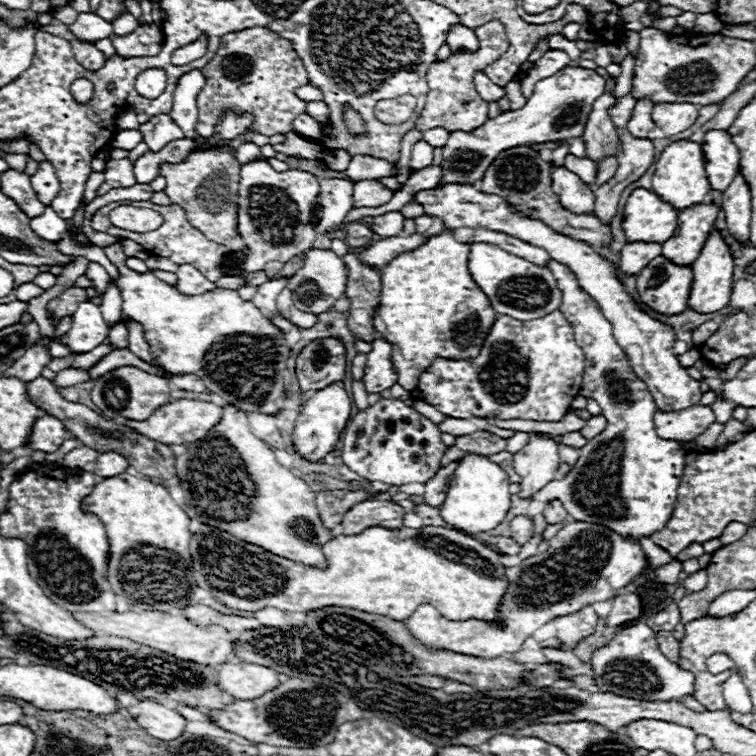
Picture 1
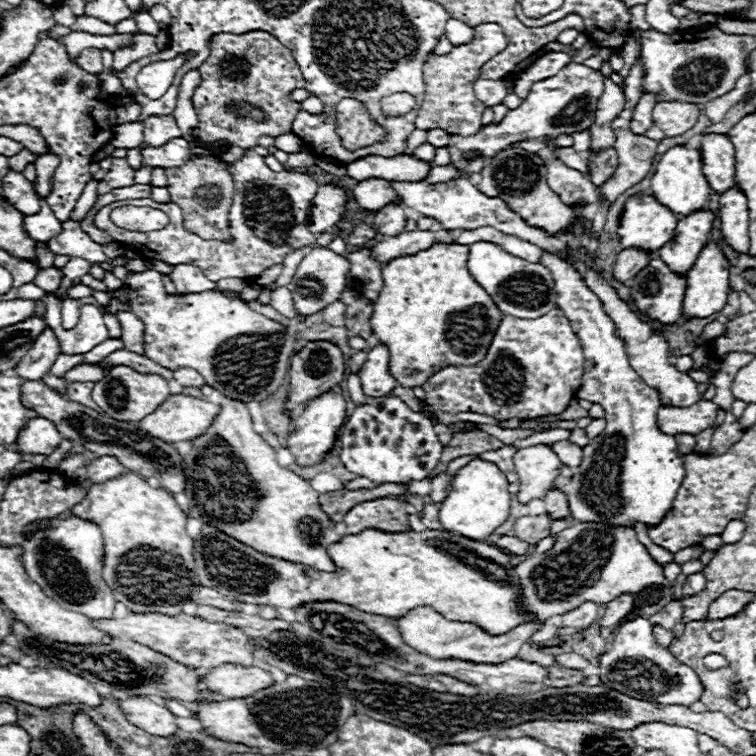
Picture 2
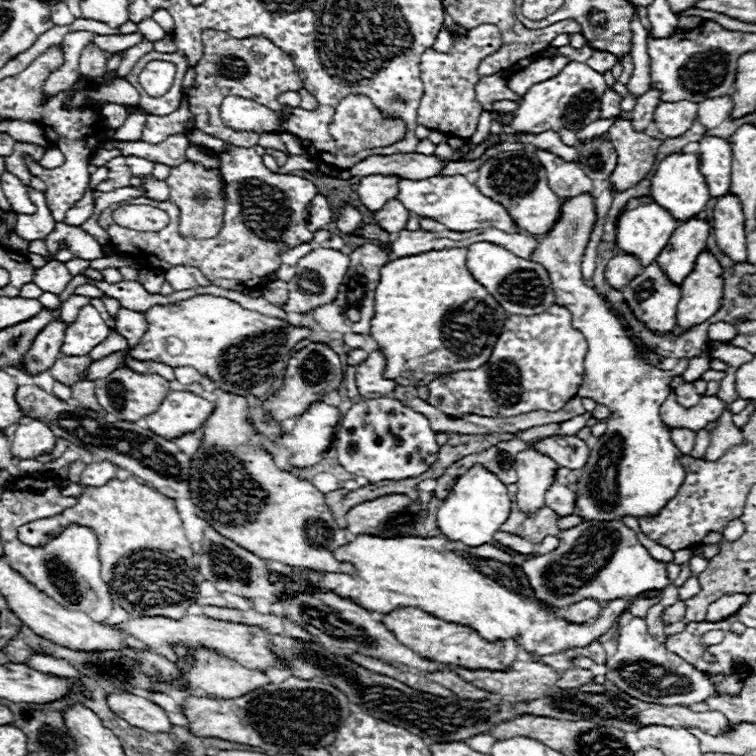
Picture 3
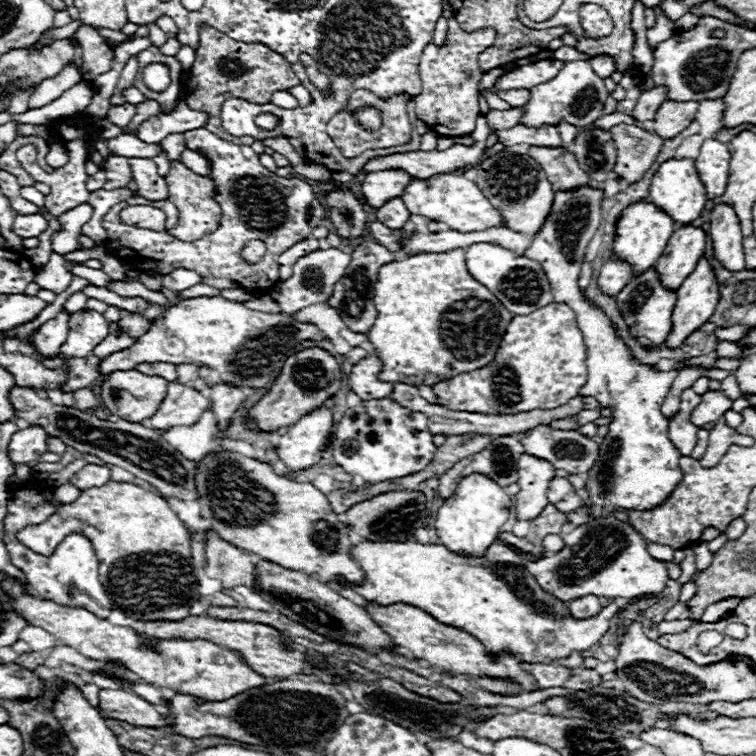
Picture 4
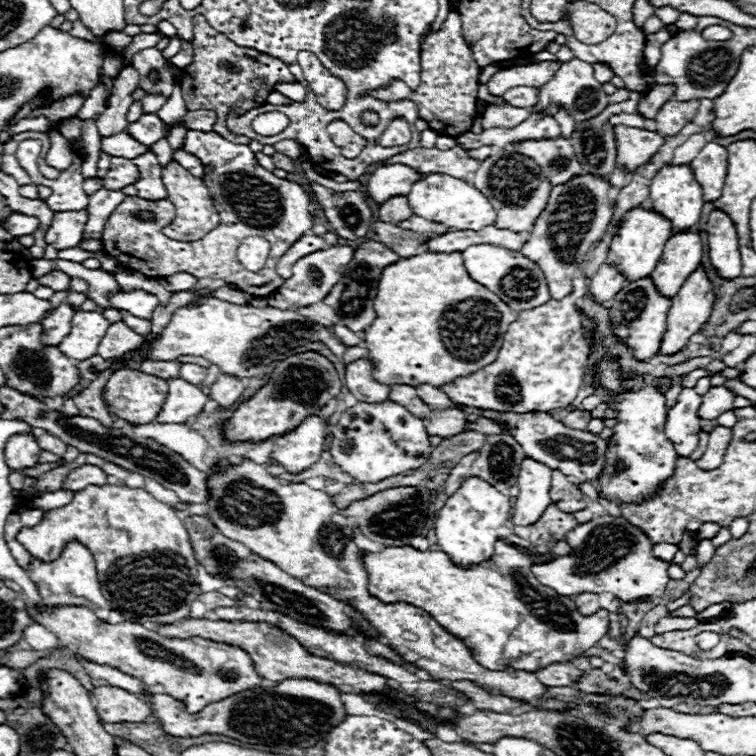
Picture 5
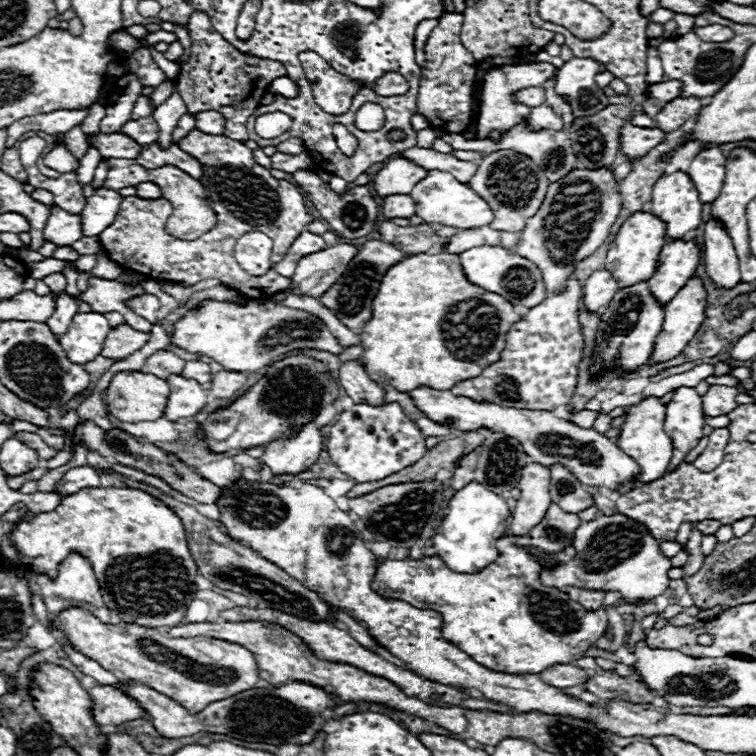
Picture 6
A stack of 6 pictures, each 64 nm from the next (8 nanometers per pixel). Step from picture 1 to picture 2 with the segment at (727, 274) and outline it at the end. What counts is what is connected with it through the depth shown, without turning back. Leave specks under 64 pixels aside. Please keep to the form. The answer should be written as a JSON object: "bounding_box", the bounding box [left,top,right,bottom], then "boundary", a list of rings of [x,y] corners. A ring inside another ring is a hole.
{"bounding_box":[682,242,728,320],"boundary":[[[708,242],[686,278],[682,320],[720,312],[728,296],[728,262],[714,242]]]}

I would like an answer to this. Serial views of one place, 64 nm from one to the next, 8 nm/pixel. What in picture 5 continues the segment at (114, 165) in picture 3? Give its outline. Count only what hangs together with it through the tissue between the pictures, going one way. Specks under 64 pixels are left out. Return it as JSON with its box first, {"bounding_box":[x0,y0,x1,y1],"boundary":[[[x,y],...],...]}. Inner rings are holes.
{"bounding_box":[104,157,138,190],"boundary":[[[111,157],[110,170],[104,178],[104,188],[108,190],[122,190],[128,184],[134,184],[138,180],[138,168],[132,164],[132,160],[126,158]]]}

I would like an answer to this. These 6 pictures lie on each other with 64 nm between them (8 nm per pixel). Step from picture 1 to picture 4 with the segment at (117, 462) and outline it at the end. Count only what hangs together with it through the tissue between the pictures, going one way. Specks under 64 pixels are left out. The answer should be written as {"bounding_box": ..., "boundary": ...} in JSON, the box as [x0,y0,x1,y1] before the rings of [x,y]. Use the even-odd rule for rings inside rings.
{"bounding_box":[68,464,110,490],"boundary":[[[86,464],[68,482],[74,484],[78,490],[84,490],[84,488],[92,488],[92,486],[104,486],[108,480],[110,480],[110,468],[108,466]]]}

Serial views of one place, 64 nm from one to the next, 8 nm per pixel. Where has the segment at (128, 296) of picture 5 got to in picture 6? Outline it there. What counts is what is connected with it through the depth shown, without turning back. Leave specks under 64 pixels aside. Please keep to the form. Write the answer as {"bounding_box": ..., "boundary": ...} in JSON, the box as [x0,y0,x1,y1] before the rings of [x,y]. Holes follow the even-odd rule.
{"bounding_box":[130,294,160,324],"boundary":[[[144,294],[144,296],[140,296],[140,298],[134,298],[134,300],[130,302],[130,306],[132,306],[142,318],[146,318],[148,322],[152,322],[152,324],[158,322],[158,318],[156,318],[156,310],[160,308],[160,302],[158,302],[156,296],[152,296],[152,294]]]}

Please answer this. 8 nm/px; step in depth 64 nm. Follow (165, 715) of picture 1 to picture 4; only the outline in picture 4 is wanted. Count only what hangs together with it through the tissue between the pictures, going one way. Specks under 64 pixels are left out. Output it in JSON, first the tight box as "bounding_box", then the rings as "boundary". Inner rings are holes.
{"bounding_box":[100,690,168,726],"boundary":[[[100,690],[100,712],[104,718],[124,720],[134,726],[166,726],[168,722],[144,698],[124,690]]]}

